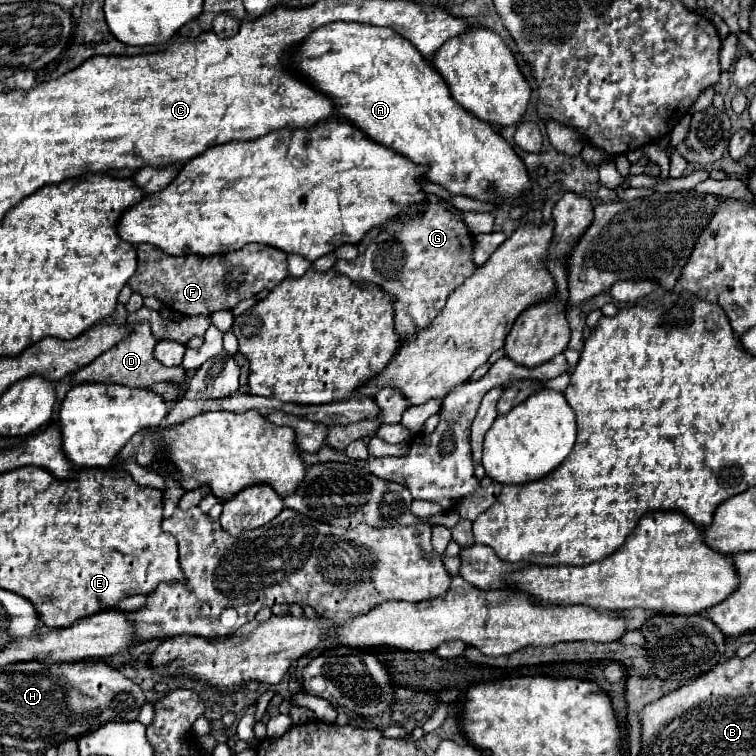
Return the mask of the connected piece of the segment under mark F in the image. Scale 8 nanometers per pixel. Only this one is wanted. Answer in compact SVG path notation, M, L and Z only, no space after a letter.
M138 244L138 270L128 286L142 294L154 296L172 312L184 316L210 316L218 310L232 310L240 300L252 298L262 290L274 290L288 276L288 254L262 244L248 244L240 250L200 256L184 252L170 256L154 244Z

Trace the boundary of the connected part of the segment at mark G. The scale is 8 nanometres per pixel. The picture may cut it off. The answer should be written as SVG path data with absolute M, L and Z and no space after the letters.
M430 202L422 206L410 222L396 220L374 228L358 246L356 260L338 260L334 266L354 282L366 280L390 294L396 314L396 332L402 338L424 330L444 308L450 292L464 284L476 270L472 262L474 242L458 214L458 210L448 210L446 202Z

